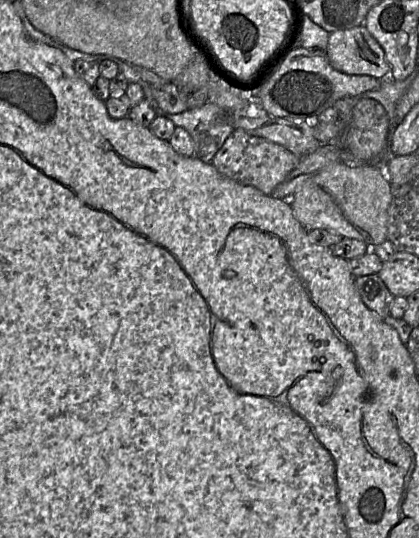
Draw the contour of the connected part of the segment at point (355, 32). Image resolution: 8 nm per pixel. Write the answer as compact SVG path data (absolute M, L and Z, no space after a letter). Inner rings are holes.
M364 25L330 33L326 54L331 66L344 74L367 75L379 80L390 75L383 48Z

